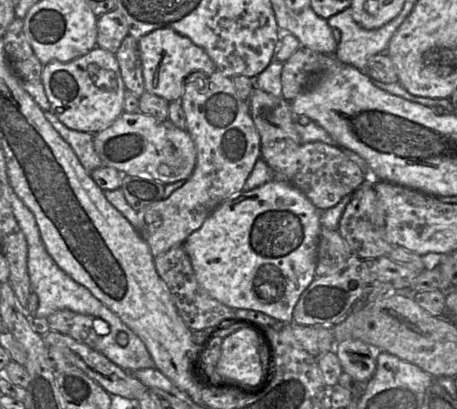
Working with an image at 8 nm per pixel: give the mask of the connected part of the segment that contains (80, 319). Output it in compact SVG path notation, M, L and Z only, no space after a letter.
M58 310L47 317L50 330L71 336L78 342L84 343L96 350L98 335L93 327L96 317L73 312Z

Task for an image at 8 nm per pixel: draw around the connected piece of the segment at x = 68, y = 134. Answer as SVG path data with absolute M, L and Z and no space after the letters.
M44 111L44 115L60 136L72 147L89 174L103 165L94 148L94 134L68 128L51 111Z

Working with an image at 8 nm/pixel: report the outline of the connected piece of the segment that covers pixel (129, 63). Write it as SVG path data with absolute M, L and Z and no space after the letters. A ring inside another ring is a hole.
M127 35L115 55L125 87L137 97L140 97L146 92L146 89L138 39Z

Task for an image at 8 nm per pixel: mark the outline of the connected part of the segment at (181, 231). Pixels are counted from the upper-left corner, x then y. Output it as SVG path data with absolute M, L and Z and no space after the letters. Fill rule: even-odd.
M216 70L210 76L194 72L187 78L180 99L187 131L196 146L195 169L185 184L167 199L152 203L138 212L138 232L154 258L181 245L220 204L243 192L256 161L261 157L260 135L250 107L239 96L231 77Z

